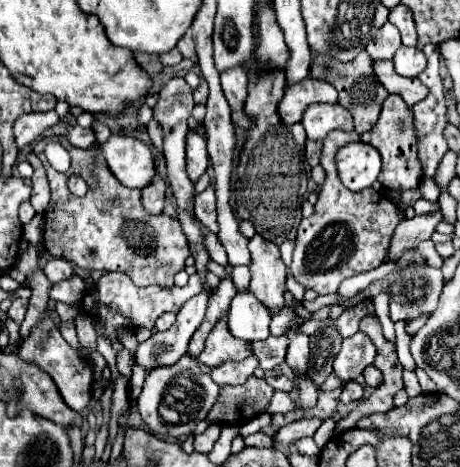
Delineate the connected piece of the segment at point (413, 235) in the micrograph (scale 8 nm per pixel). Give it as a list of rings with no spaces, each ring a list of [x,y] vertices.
[[[434,212],[434,214],[426,214],[426,216],[414,216],[410,220],[404,218],[394,230],[394,236],[390,240],[390,248],[388,248],[384,262],[398,262],[398,258],[406,250],[416,248],[422,240],[428,240],[440,220],[442,220],[442,212]]]

